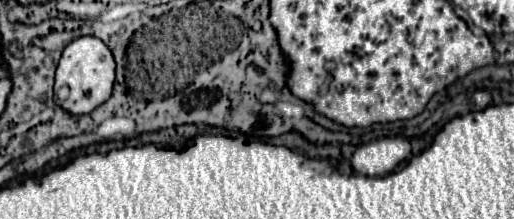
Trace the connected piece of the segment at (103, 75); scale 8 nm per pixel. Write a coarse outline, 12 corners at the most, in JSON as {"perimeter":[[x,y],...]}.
{"perimeter":[[83,36],[63,50],[55,88],[59,106],[89,114],[109,100],[115,60],[99,38]]}

